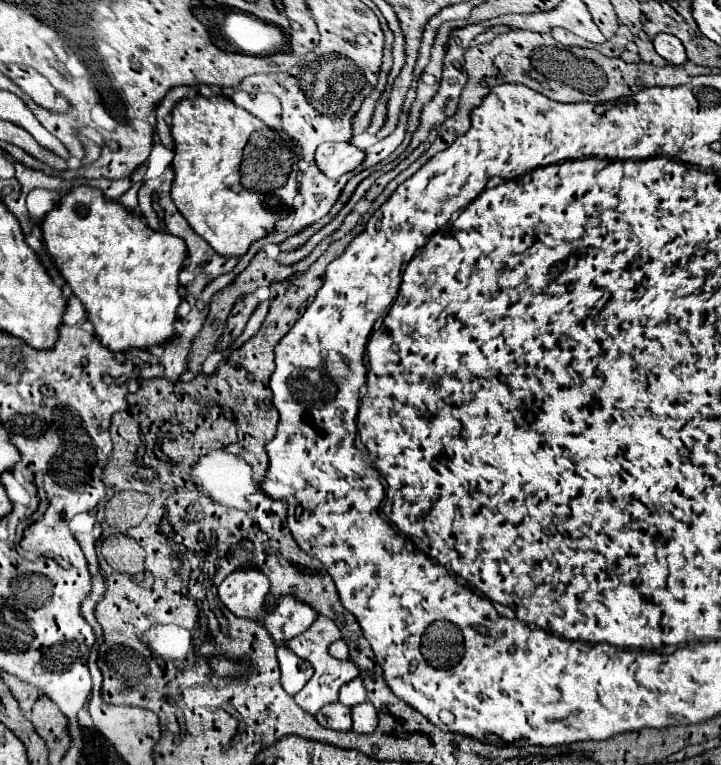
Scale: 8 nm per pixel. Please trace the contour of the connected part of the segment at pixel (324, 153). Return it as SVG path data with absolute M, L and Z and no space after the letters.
M322 143L314 153L316 167L330 179L350 173L364 159L364 153L348 143Z

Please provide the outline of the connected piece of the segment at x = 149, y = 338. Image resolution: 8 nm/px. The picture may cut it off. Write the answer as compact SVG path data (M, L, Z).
M88 185L72 187L66 195L62 195L62 203L54 205L54 209L44 215L40 227L46 251L54 257L54 263L72 293L82 301L86 317L92 323L98 341L106 349L146 349L174 337L172 323L178 319L176 307L182 301L178 293L178 271L182 269L182 259L186 257L186 245L180 237L150 229L130 209L118 201L106 199L100 189Z

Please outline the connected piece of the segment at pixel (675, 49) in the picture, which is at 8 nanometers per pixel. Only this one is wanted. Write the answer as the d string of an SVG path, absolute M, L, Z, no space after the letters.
M660 33L652 39L654 43L654 49L660 57L664 57L668 63L672 65L682 65L688 61L686 57L686 51L684 51L684 45L680 43L678 37L674 35L668 35L668 33Z

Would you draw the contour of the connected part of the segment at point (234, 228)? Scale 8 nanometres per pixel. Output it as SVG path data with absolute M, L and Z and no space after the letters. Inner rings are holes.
M202 95L178 101L172 111L172 119L174 119L172 121L172 139L174 139L172 201L174 205L190 223L190 227L202 239L206 239L216 253L224 257L242 257L248 251L252 241L266 237L274 229L274 223L286 217L290 211L288 205L272 203L276 199L270 199L268 195L270 191L252 191L240 183L240 165L248 137L254 131L264 129L264 123L256 119L254 115L250 115L246 109L234 105L230 99L224 99L224 97L206 99Z

